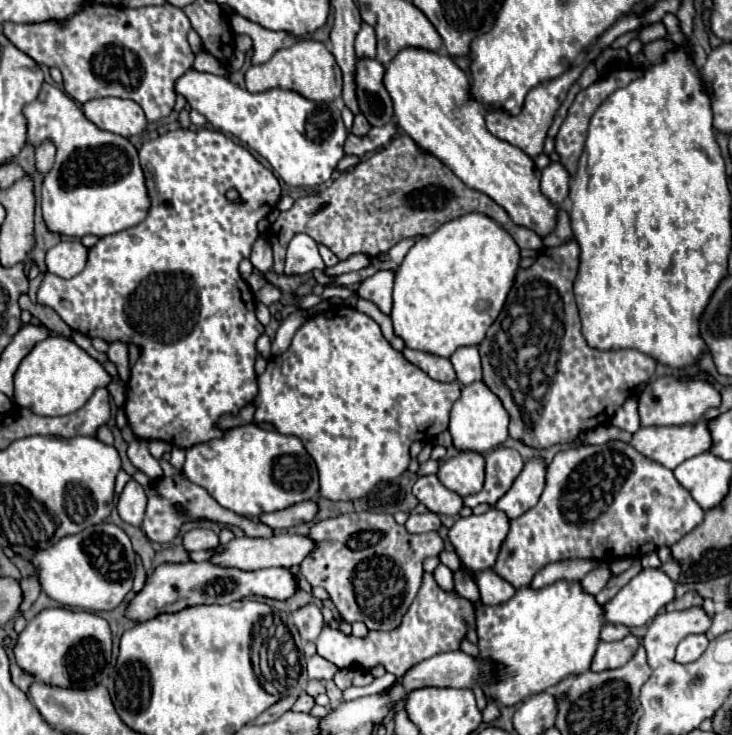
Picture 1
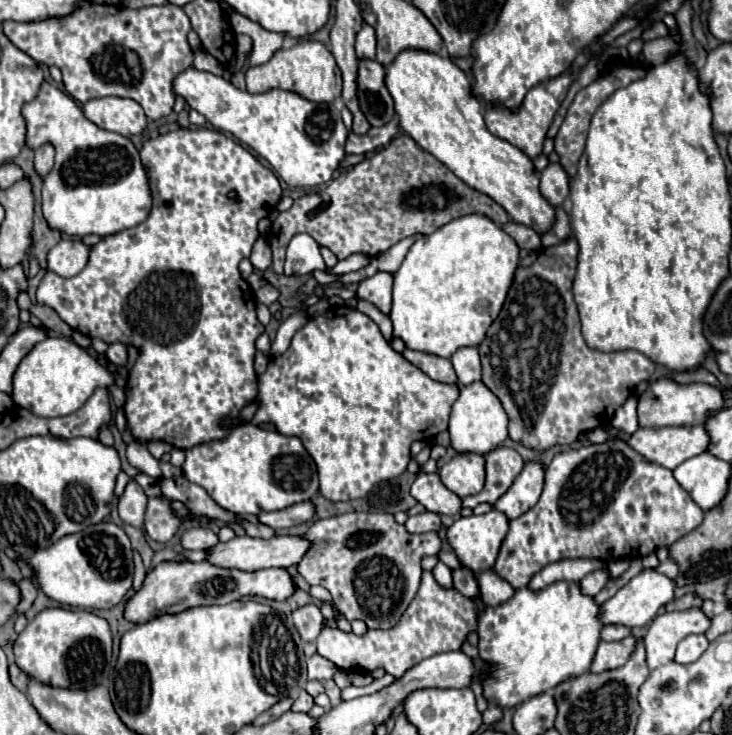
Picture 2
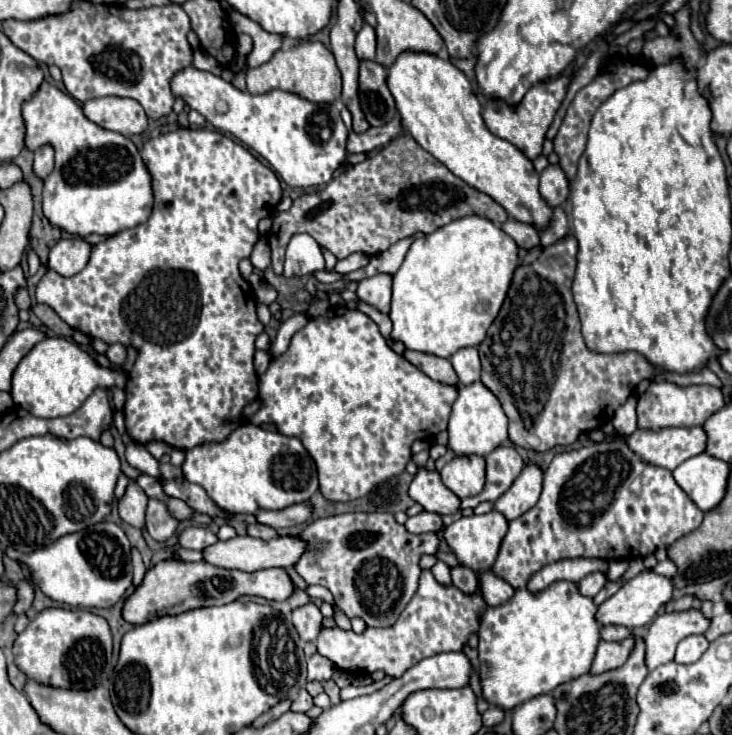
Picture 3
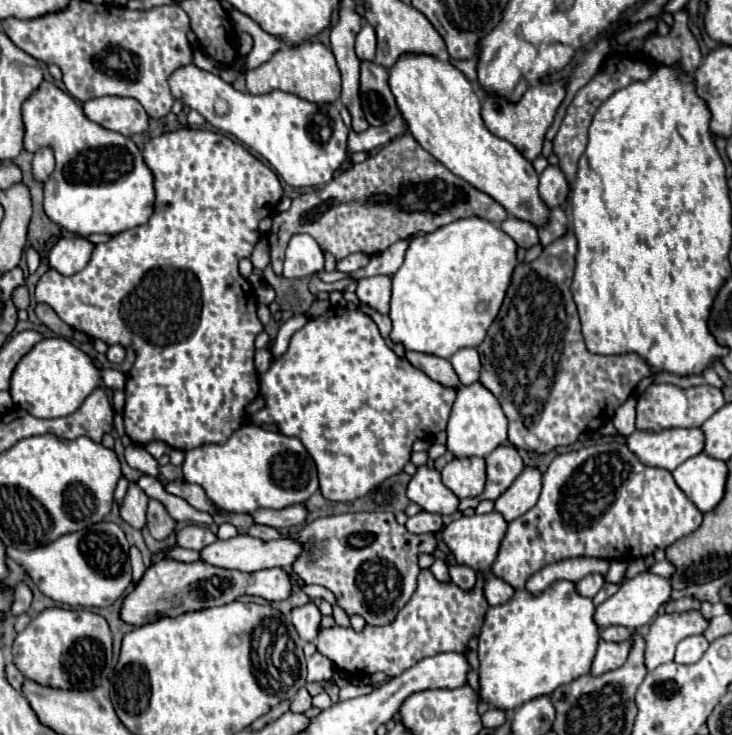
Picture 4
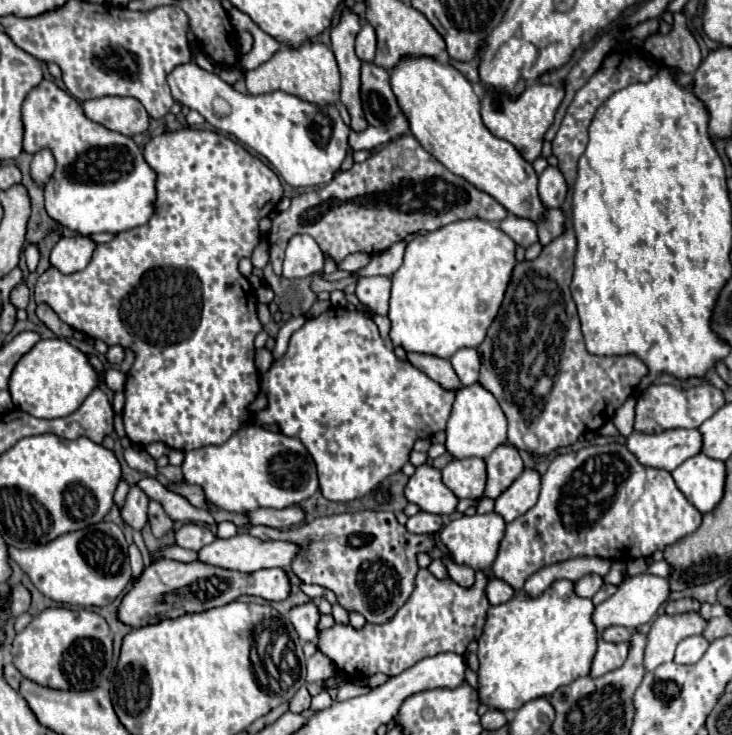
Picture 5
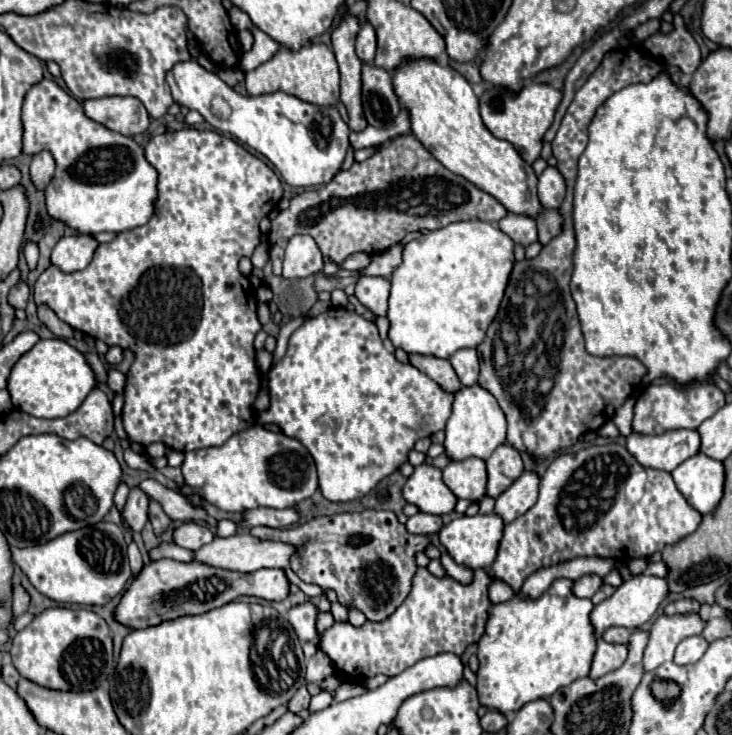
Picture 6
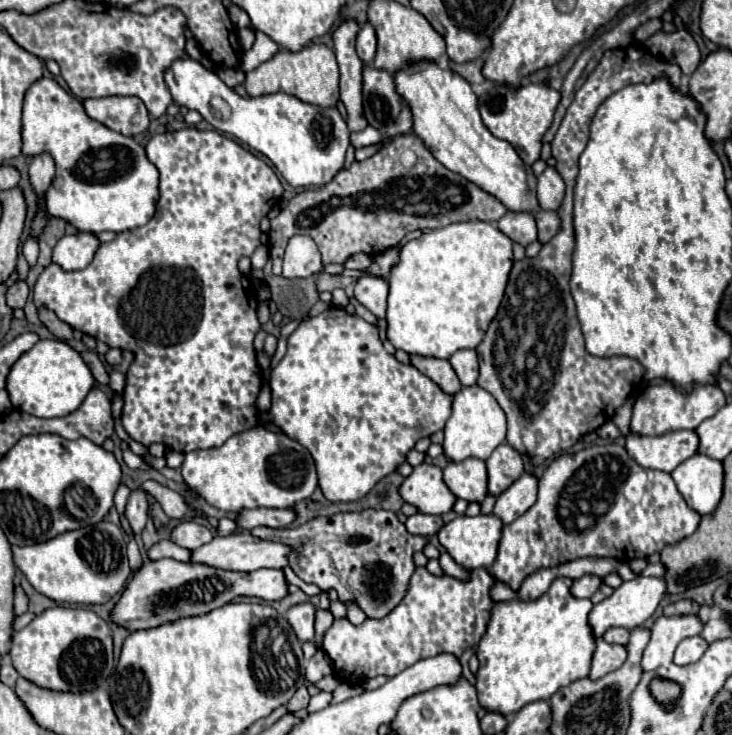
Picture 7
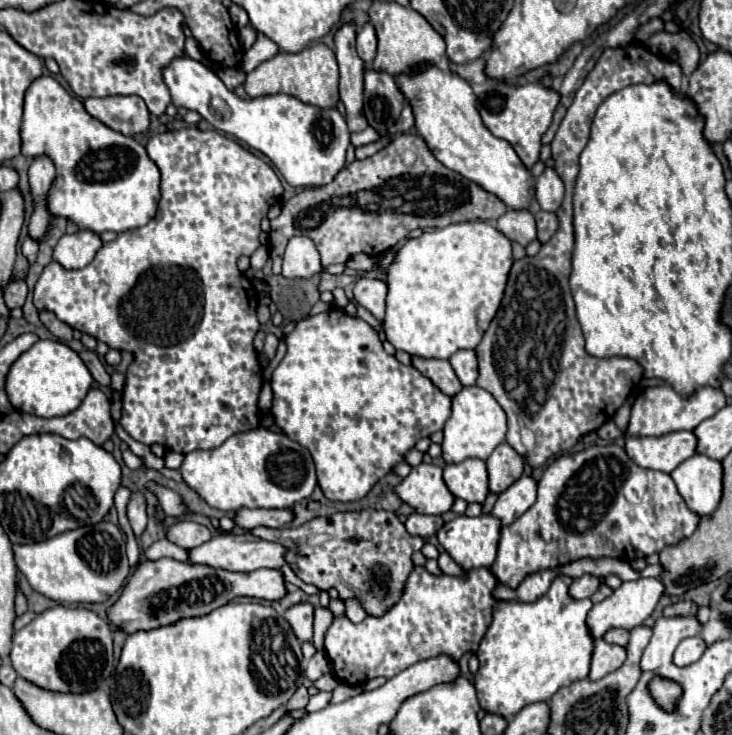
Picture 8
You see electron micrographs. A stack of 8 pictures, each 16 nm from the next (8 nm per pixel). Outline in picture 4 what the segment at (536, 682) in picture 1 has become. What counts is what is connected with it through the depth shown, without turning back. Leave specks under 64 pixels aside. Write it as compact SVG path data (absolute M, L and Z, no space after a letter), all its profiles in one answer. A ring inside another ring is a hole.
M448 564L448 572L450 572L450 578L454 584L458 584L460 588L464 590L472 590L474 588L474 582L476 582L476 572L468 566L458 566L458 564ZM556 580L542 594L532 596L526 590L518 590L506 604L490 606L484 618L484 626L478 638L478 658L480 658L480 698L482 702L500 708L504 712L520 708L524 702L538 696L548 696L562 684L590 672L590 664L596 654L596 644L600 638L598 626L594 622L594 610L591 598L578 596L574 582Z

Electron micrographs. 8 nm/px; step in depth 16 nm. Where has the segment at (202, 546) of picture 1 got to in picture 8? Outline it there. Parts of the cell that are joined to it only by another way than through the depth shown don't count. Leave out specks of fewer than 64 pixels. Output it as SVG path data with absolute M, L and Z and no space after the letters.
M176 522L172 526L166 528L166 538L174 544L178 544L180 548L196 548L204 542L208 542L212 538L210 530L202 524L196 524L196 522Z

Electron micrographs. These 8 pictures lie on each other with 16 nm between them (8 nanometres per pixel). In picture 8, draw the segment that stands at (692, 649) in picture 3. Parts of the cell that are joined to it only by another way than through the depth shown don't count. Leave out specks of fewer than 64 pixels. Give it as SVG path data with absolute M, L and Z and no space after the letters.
M698 636L684 638L684 640L678 644L676 652L674 652L674 664L676 664L676 666L688 666L688 664L696 662L696 660L702 656L704 650L706 650L706 644L704 644L702 638L698 638Z

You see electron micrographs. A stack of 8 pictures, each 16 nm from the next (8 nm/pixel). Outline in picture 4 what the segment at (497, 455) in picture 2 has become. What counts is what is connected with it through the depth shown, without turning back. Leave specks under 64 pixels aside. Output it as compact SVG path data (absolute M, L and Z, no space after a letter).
M498 446L488 458L486 458L486 488L482 496L478 498L464 498L458 504L458 512L464 512L466 508L476 508L482 500L496 500L502 492L510 488L510 484L520 476L524 464L514 446Z

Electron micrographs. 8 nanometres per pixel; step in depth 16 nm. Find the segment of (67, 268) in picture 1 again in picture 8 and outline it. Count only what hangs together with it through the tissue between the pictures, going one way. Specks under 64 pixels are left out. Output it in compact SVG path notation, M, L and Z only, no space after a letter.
M78 230L74 234L64 234L58 240L54 248L54 260L68 270L84 268L92 262L92 258L100 248L102 248L102 238L96 232Z

